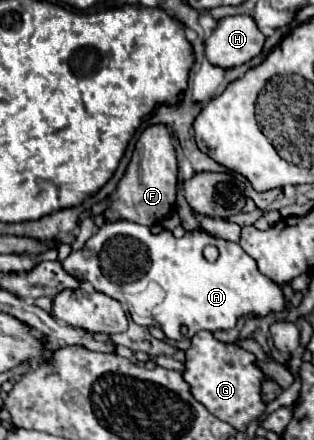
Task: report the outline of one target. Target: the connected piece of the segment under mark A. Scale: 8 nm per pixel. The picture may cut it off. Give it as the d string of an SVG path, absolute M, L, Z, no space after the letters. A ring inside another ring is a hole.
M125 220L103 224L97 230L97 234L85 242L83 250L71 252L63 260L63 268L77 280L93 284L95 290L101 290L103 294L119 300L121 304L127 304L129 296L143 292L149 282L157 282L165 290L165 334L171 340L191 338L199 330L209 330L209 332L231 330L235 328L239 318L251 318L251 316L265 318L271 312L287 310L287 300L283 290L259 272L255 260L237 242L215 238L205 230L187 232L183 238L175 238L169 230L163 230L161 234L151 234L147 226L125 222ZM207 244L213 244L219 250L219 258L215 262L207 262L203 258L203 248ZM181 326L187 328L187 336L181 334Z

